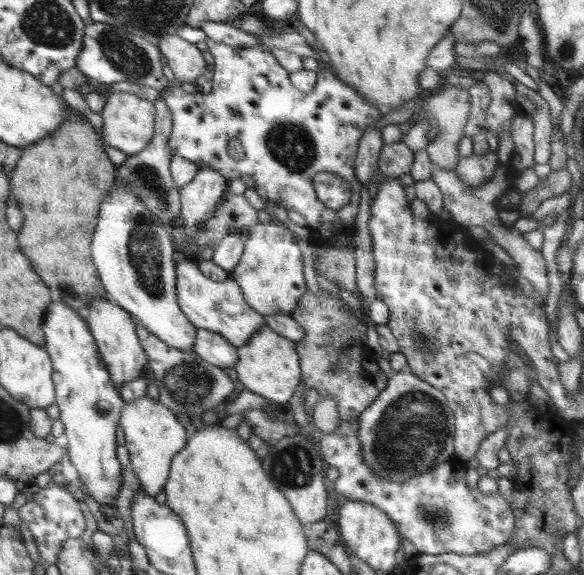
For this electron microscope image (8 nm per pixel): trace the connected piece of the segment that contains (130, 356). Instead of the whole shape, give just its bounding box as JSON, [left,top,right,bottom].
[85,297,148,392]

